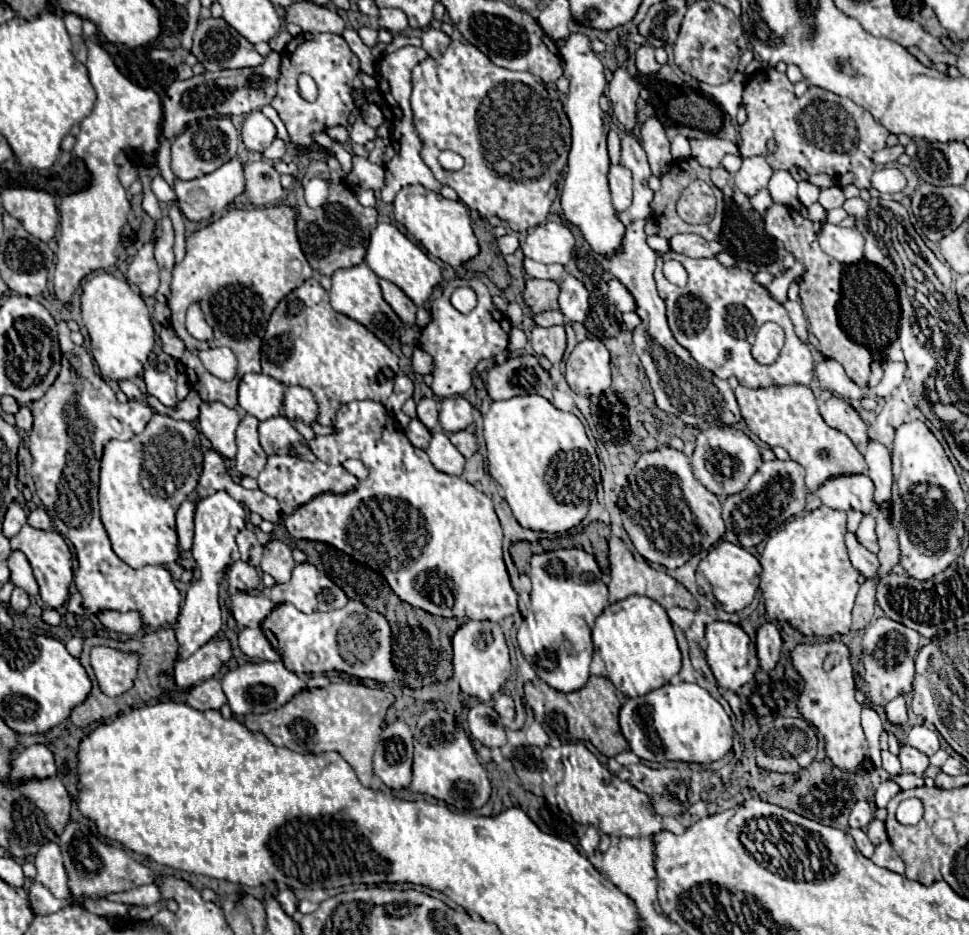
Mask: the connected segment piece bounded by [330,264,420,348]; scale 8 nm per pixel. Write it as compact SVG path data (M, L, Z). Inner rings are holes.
M358 264L358 266L352 266L352 268L338 270L332 276L330 304L336 312L346 314L348 318L366 326L388 348L392 348L394 344L398 344L398 346L402 346L402 344L416 346L416 336L420 336L420 328L418 326L412 326L412 330L406 328L406 324L396 316L396 312L382 298L382 292L380 292L380 286L378 286L378 276L366 264Z

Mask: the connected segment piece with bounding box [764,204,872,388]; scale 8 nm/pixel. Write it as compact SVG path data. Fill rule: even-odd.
M772 204L766 214L764 220L770 220L770 238L774 238L776 242L780 242L788 252L794 254L796 260L800 260L806 266L806 272L802 276L800 282L800 298L802 298L802 310L806 314L806 318L810 320L810 330L812 334L818 338L820 342L820 352L826 358L832 358L836 362L840 362L848 374L848 378L858 384L860 388L868 386L868 378L870 378L870 362L872 356L870 352L852 342L840 328L838 322L838 298L841 294L841 275L843 265L830 258L828 254L822 252L818 240L816 240L816 232L814 232L814 224L808 218L802 218L794 208L790 206L780 206L780 204Z

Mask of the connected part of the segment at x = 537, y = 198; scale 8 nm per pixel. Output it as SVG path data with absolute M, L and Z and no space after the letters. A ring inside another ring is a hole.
M452 40L448 50L440 56L440 58L426 58L422 60L420 64L416 64L412 68L412 110L414 110L414 128L418 132L418 136L422 138L424 142L424 150L422 150L422 160L428 164L428 168L432 170L434 178L444 184L444 186L450 186L452 190L456 190L456 194L460 196L460 200L470 208L470 210L476 210L482 218L490 218L490 216L498 216L500 220L504 220L512 230L516 232L526 232L528 228L534 228L534 226L540 226L546 222L546 216L548 216L548 210L552 204L548 204L548 196L552 196L552 200L556 198L558 190L556 190L556 182L568 162L568 148L570 148L570 122L568 122L568 116L562 108L562 102L558 98L558 92L556 88L550 84L550 90L548 86L534 74L530 72L512 72L512 70L506 70L506 68L500 68L496 64L492 64L488 60L488 56L484 56L476 46L468 44L468 42L458 42L458 40ZM442 150L452 150L456 154L460 154L464 158L464 168L458 170L458 172L450 172L450 170L444 170L438 162L438 152Z

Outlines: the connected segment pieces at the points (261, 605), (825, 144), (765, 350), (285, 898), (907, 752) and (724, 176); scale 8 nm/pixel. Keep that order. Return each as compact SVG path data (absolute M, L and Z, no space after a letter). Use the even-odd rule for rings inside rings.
M238 592L232 596L232 614L240 628L260 628L262 620L272 612L274 604L266 596Z
M774 68L762 70L746 82L744 104L748 120L740 126L742 156L764 156L772 170L800 166L808 174L830 174L832 178L850 170L856 174L854 184L870 190L870 176L878 168L870 156L886 146L888 130L876 124L868 110L818 86L810 86L802 98L796 98L788 76ZM768 140L776 142L774 152L768 152Z
M766 322L756 334L752 354L758 362L772 364L778 358L782 346L784 346L784 330L774 322Z
M282 888L280 892L278 892L278 902L280 902L280 906L284 908L284 912L288 914L288 916L292 916L294 912L296 912L296 906L298 906L298 900L296 900L296 896L294 896L294 892L290 890L290 888Z
M902 746L898 758L900 758L904 772L912 772L916 776L922 776L924 770L928 768L928 756L912 746Z
M720 166L720 168L714 168L710 176L712 176L714 186L718 186L726 196L730 196L730 194L734 192L734 176L732 176L728 170L724 170L724 168Z

